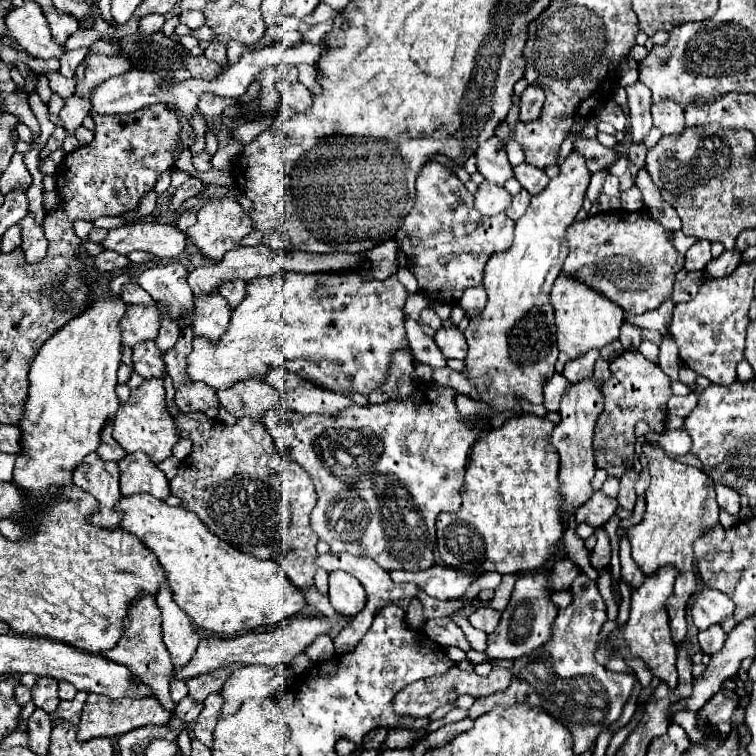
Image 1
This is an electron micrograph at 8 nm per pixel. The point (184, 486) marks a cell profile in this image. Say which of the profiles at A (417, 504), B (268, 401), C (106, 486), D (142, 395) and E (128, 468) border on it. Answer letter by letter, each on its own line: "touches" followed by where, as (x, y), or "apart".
A: touches (316, 494)
B: touches (250, 418)
C: apart
D: touches (177, 427)
E: touches (169, 487)

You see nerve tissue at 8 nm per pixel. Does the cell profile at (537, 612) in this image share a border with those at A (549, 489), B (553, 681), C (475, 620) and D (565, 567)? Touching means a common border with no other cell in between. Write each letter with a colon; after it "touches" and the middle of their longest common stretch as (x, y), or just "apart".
A: touches (536, 571)
B: touches (547, 642)
C: touches (496, 625)
D: touches (548, 581)

